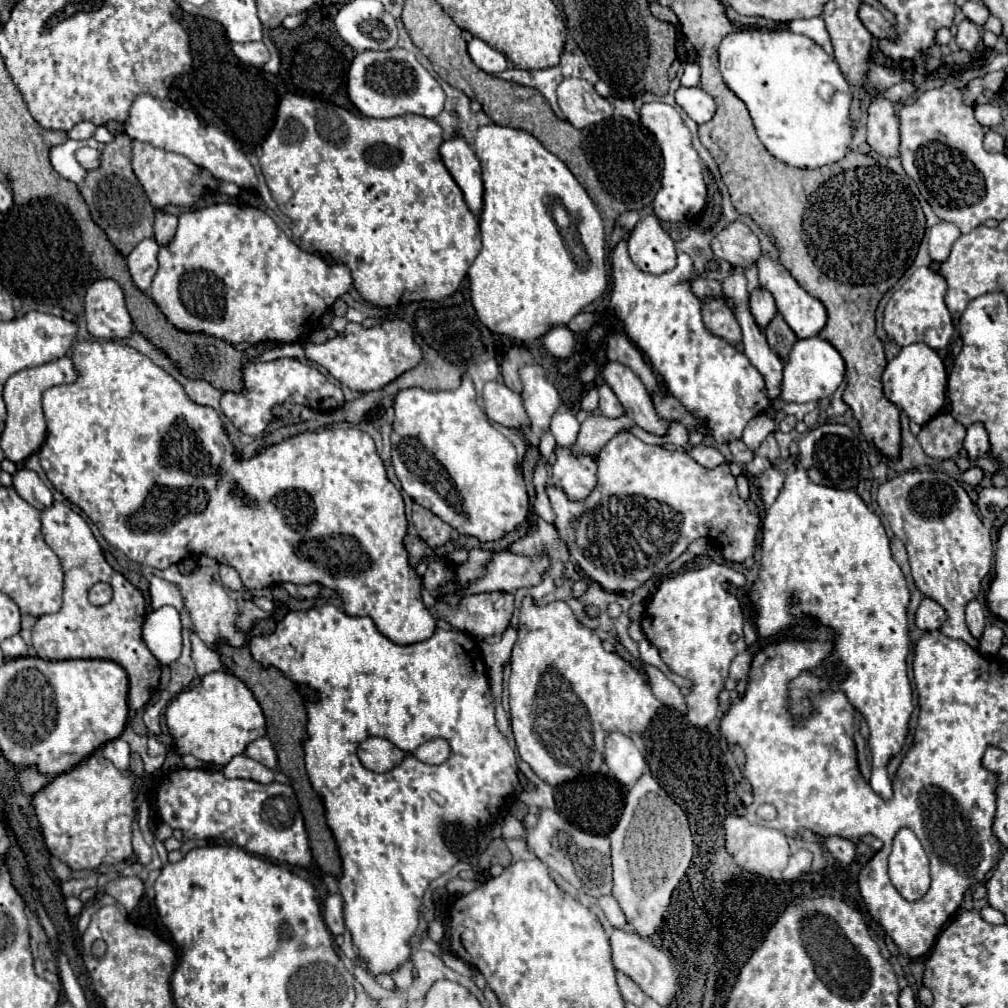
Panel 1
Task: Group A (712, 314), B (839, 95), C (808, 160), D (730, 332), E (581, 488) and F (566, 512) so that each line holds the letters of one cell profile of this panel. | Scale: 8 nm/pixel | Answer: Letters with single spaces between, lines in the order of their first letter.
A D
B C
E
F

